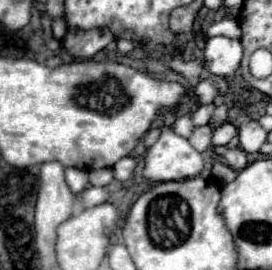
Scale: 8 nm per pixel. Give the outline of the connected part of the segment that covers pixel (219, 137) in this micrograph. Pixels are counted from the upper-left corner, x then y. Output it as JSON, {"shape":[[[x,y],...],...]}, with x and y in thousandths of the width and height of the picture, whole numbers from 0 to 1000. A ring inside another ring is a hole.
{"shape":[[[824,456],[824,463],[809,463],[809,470],[787,485],[779,530],[787,530],[787,537],[838,537],[860,500],[868,500],[868,470],[860,470],[853,456]]]}

